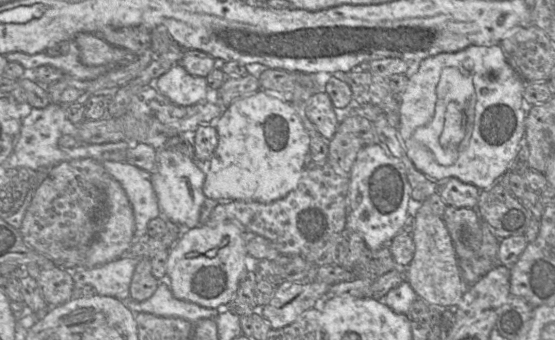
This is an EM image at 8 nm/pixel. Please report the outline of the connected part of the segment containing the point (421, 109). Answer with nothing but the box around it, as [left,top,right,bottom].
[398,45,524,191]

